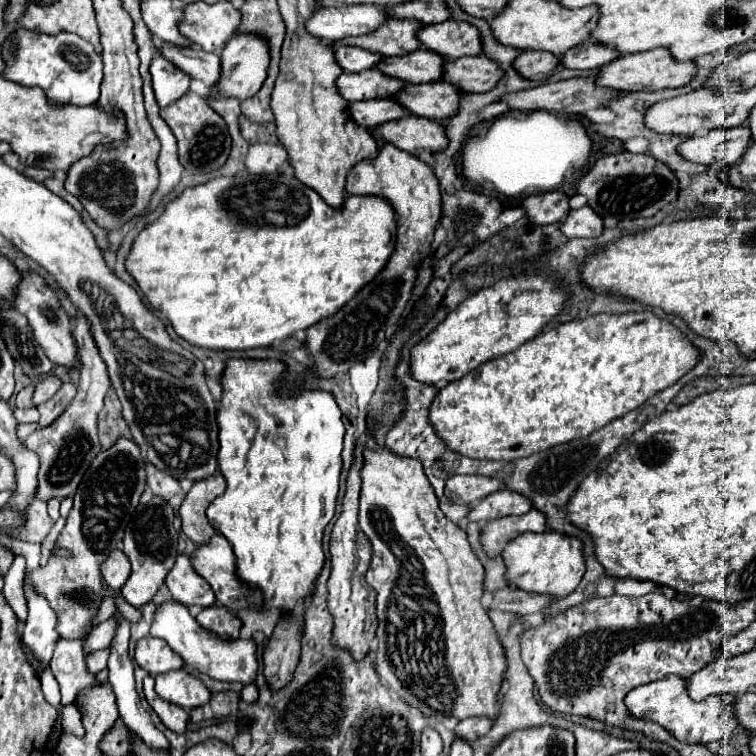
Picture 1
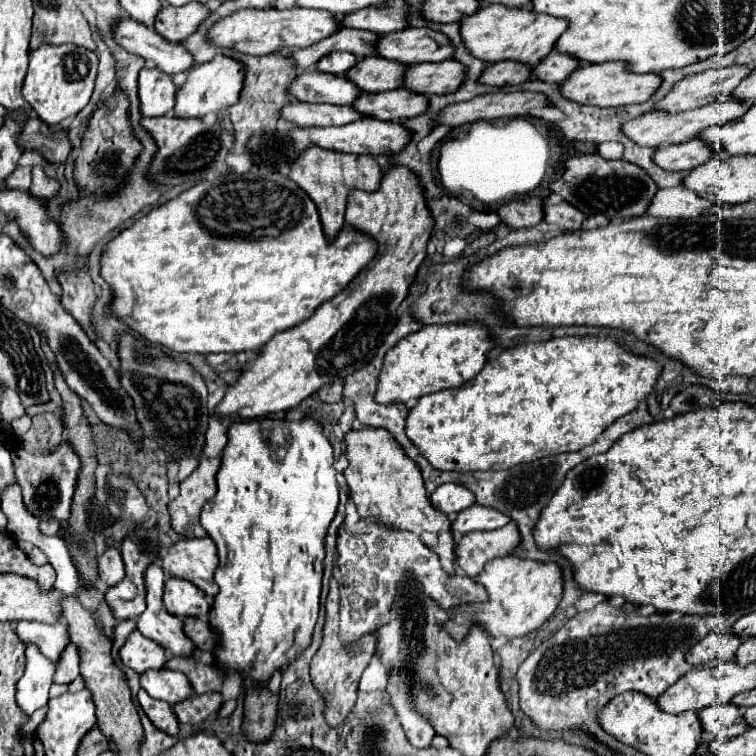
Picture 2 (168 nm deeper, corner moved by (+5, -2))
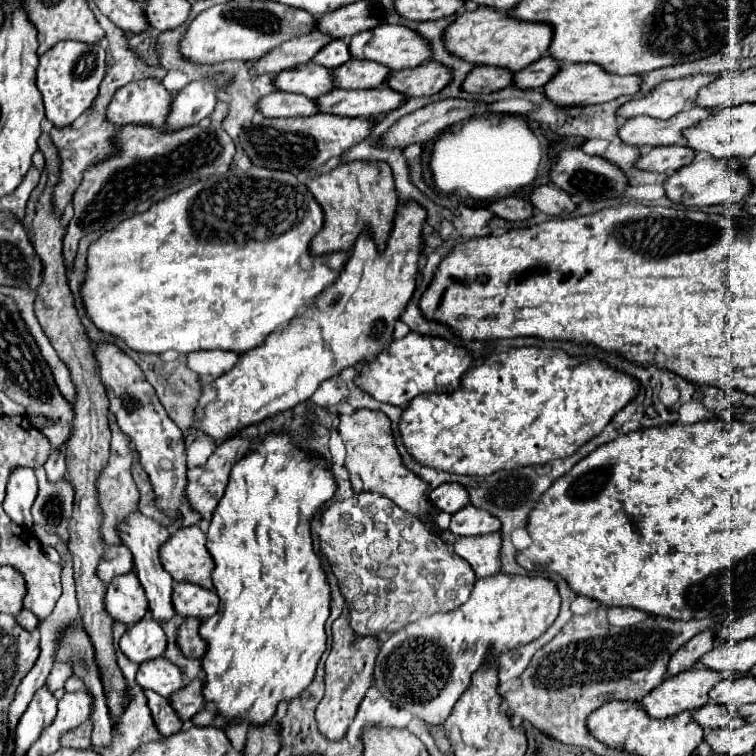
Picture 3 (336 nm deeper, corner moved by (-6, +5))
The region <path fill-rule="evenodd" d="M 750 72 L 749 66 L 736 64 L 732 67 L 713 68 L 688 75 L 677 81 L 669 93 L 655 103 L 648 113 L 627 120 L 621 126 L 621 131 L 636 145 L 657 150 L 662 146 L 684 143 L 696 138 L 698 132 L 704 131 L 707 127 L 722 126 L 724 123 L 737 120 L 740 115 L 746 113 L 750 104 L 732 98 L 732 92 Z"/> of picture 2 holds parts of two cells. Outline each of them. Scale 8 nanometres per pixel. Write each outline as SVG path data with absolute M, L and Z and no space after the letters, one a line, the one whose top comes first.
M736 64L688 75L677 81L652 110L662 111L662 114L677 114L713 102L727 101L732 98L733 89L750 72L749 66Z
M729 98L729 100L724 102L713 102L698 107L698 109L687 110L677 114L662 114L662 111L650 110L648 113L627 120L621 126L621 131L628 139L633 140L636 145L657 150L657 148L662 146L684 143L685 141L696 138L698 132L704 131L707 127L722 126L724 123L737 120L740 115L746 113L749 106L750 104L748 102Z

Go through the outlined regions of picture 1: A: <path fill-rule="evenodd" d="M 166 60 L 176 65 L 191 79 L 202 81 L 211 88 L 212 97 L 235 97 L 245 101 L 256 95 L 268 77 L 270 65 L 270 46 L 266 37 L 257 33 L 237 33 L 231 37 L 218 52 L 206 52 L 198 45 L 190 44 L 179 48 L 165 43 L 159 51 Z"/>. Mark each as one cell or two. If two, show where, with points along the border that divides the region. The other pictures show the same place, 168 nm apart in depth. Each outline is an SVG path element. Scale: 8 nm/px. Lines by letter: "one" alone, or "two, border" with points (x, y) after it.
A: two, border (220, 53), (221, 75), (216, 84), (211, 88)

